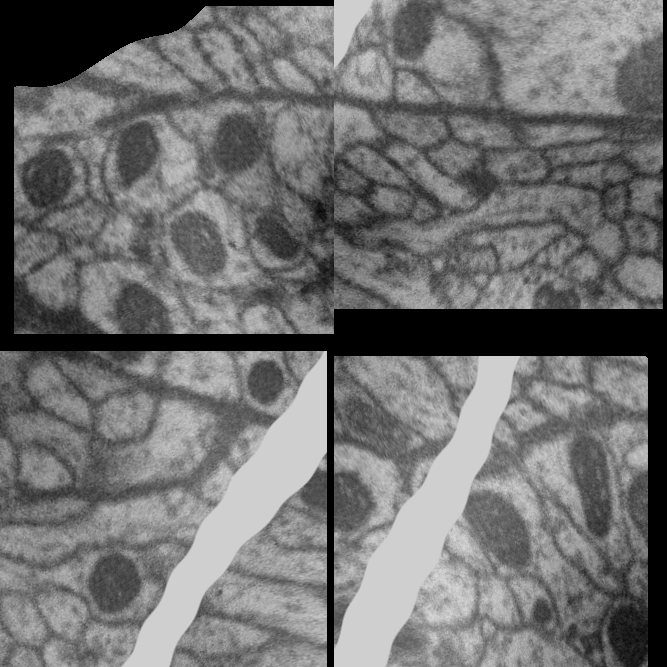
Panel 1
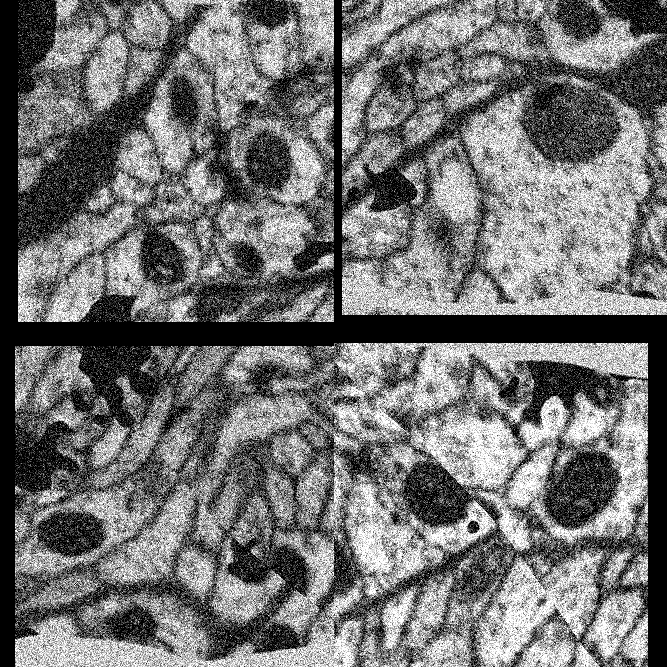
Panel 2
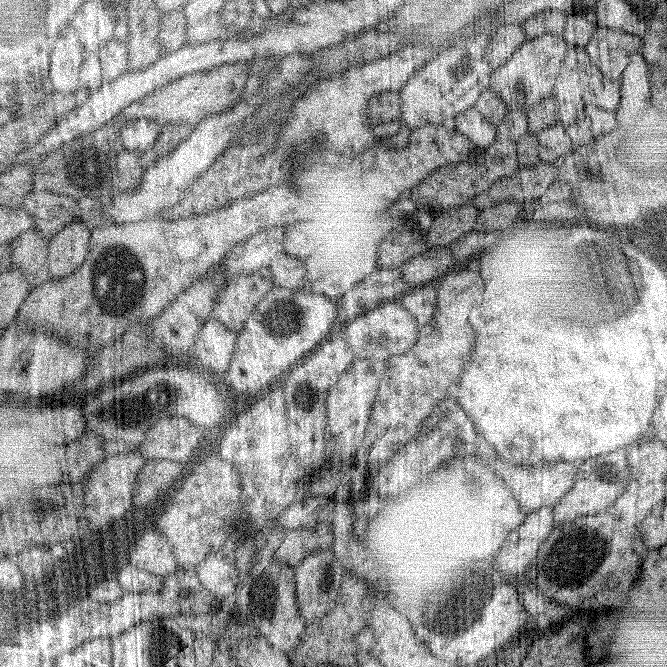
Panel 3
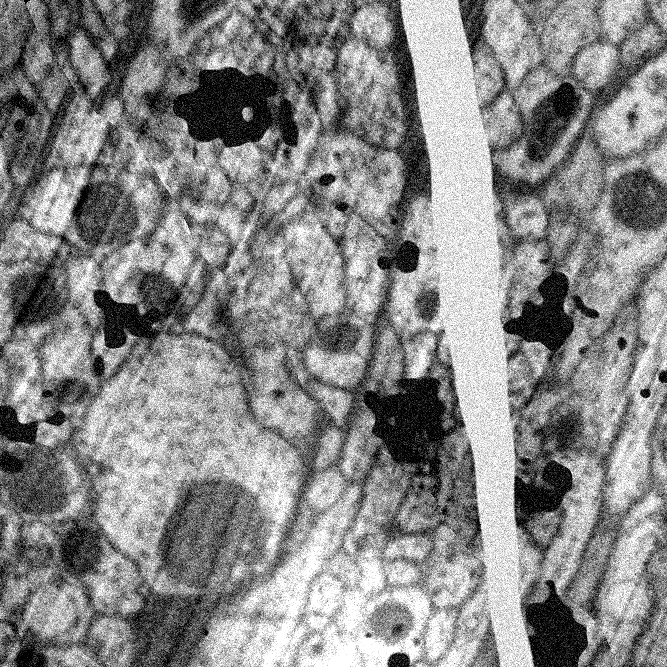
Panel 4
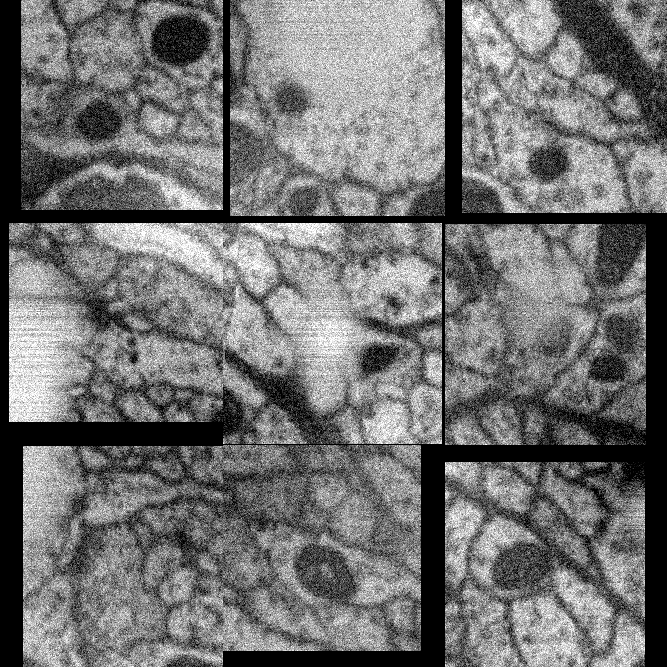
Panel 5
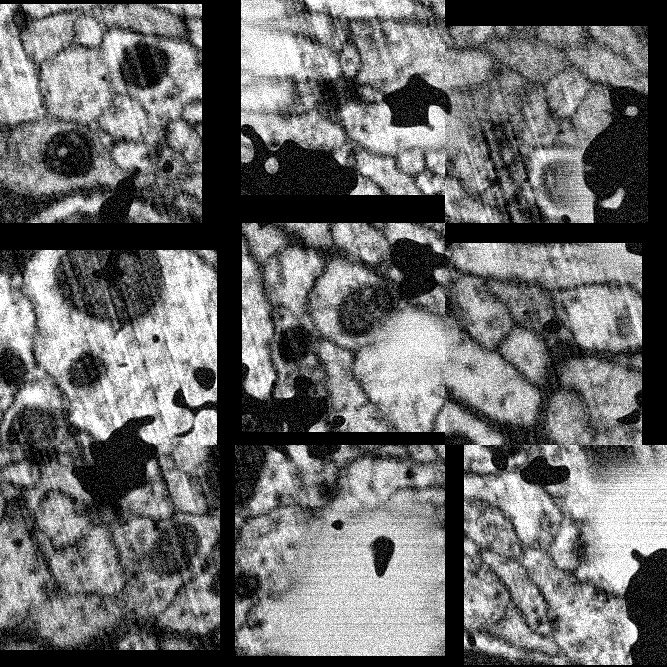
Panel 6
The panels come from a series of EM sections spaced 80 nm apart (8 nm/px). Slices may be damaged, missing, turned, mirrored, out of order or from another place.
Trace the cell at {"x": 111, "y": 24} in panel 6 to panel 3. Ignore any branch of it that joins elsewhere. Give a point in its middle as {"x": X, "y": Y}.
{"x": 552, "y": 21}

